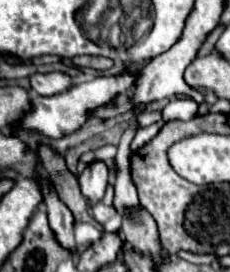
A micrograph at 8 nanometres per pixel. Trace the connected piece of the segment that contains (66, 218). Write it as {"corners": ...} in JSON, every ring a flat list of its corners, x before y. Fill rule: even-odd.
{"corners":[[45,188,45,208,49,214,49,224,53,230,55,240,69,250,71,254,77,254,77,244,75,244,75,224,73,224,73,214,71,210,59,200,57,192,53,188]]}

